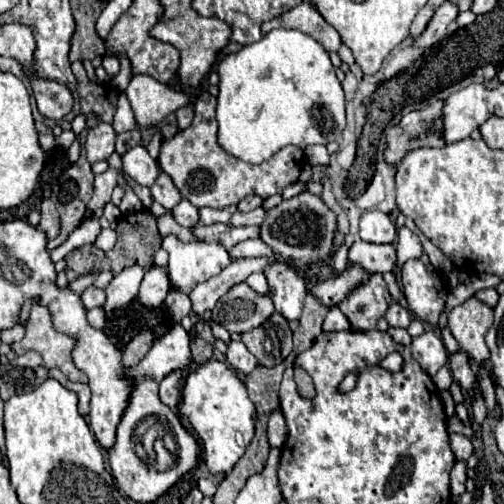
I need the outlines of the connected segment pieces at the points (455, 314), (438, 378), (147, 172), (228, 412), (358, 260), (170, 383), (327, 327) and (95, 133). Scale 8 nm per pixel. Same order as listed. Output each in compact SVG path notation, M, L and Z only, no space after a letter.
M469 297L463 305L457 305L447 315L449 331L461 345L461 349L479 363L489 359L485 345L485 333L493 325L493 309L475 297Z
M443 366L433 377L435 385L439 390L449 390L453 377L448 366Z
M141 145L129 149L129 151L123 155L123 171L125 171L125 175L129 175L133 181L137 181L139 185L145 185L145 187L151 187L153 181L155 181L157 175L159 175L155 159L151 159L149 153L147 153L147 149L141 147Z
M215 359L201 365L185 381L179 411L183 417L189 419L201 441L203 461L207 469L211 473L229 473L237 459L245 453L255 427L255 407L247 395L245 383L237 377L237 373L229 369L227 363Z
M355 241L347 251L347 263L363 267L365 273L389 273L395 267L395 245L375 245L367 241Z
M173 371L169 373L161 383L159 383L159 397L165 405L177 409L179 399L181 399L181 381L183 381L183 371Z
M337 306L332 307L323 321L323 331L349 331L348 319Z
M99 123L87 133L85 141L87 161L95 163L101 159L107 159L115 151L115 131L109 123Z

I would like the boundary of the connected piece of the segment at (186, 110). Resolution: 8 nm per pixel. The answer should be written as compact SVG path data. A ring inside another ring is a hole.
M193 103L177 109L177 131L187 129L191 125L191 121L193 121Z

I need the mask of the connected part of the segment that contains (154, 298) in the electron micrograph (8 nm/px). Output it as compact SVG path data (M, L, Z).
M153 267L145 273L137 299L143 307L159 307L165 301L165 295L169 291L169 277L167 269Z

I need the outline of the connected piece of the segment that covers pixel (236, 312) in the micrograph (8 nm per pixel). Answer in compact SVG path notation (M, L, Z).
M247 283L231 287L211 311L211 319L223 325L229 333L247 333L261 327L273 313L269 297L257 295Z

